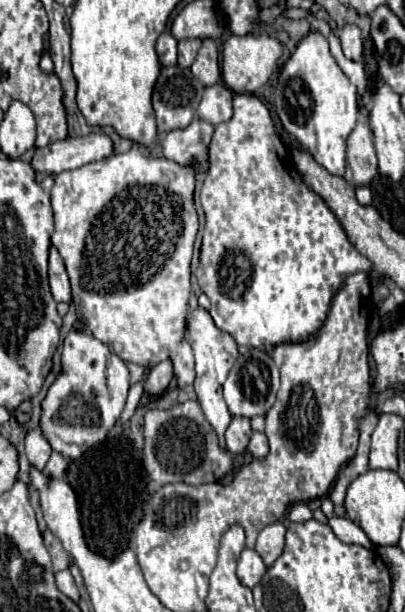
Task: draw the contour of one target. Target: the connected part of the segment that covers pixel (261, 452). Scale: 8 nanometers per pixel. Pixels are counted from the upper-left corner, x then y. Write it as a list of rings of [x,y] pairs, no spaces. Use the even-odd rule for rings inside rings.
[[[253,431],[251,433],[249,451],[251,451],[253,457],[265,457],[265,453],[269,453],[269,445],[267,445],[265,433],[261,433],[261,431]]]

